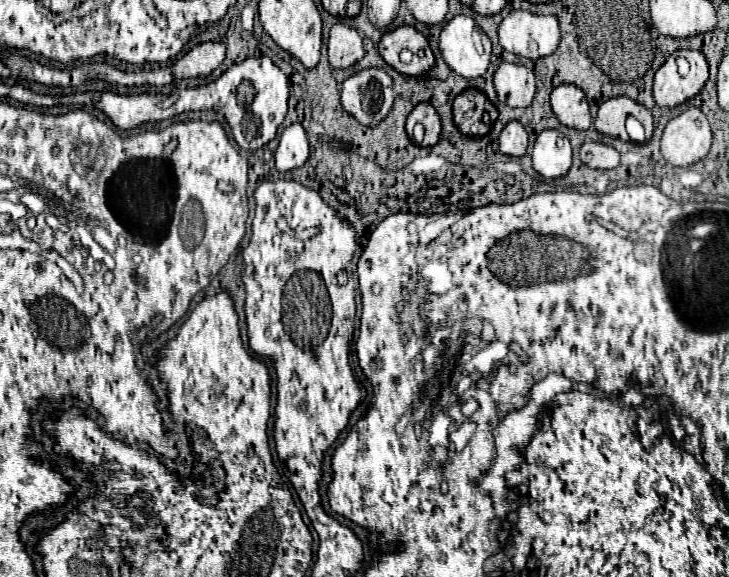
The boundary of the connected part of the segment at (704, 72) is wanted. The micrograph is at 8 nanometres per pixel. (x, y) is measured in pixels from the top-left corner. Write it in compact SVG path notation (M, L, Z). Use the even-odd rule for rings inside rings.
M678 49L674 51L664 65L654 73L654 101L660 107L676 107L686 99L692 99L708 81L708 63L700 51ZM684 55L690 63L690 73L680 77L676 73L676 57Z

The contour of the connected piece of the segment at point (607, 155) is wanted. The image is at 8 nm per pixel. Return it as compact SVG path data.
M586 141L580 149L580 159L592 169L614 169L620 163L620 153L610 145Z

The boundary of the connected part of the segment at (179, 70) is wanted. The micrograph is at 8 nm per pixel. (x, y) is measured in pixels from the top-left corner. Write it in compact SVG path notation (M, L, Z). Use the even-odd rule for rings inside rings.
M206 41L192 47L184 57L180 57L172 67L174 79L204 77L210 75L224 61L226 45L222 41Z

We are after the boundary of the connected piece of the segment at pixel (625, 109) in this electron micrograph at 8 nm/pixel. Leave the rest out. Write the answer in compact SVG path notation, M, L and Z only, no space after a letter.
M612 97L602 101L602 105L598 107L596 119L594 119L594 127L596 131L610 135L610 137L618 137L622 141L630 141L626 129L624 129L624 121L628 115L634 115L646 129L646 141L650 141L652 137L652 113L642 105L636 103L634 99L628 97Z

